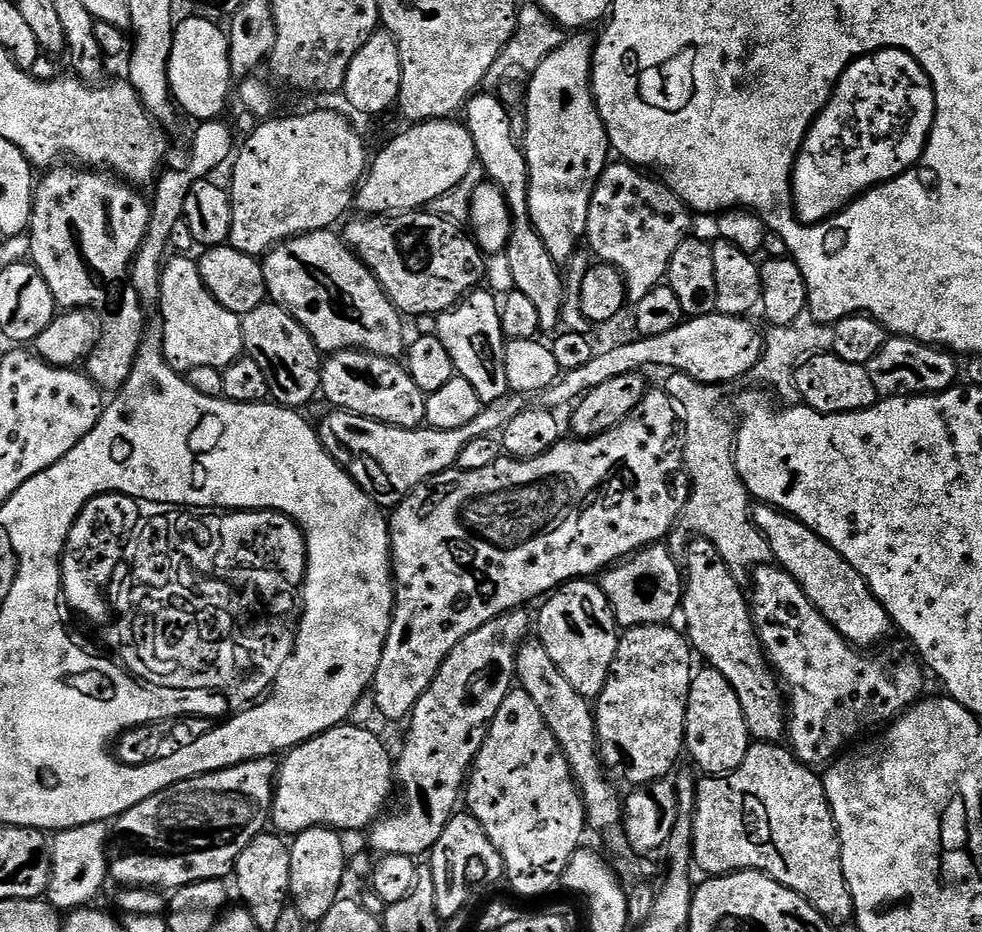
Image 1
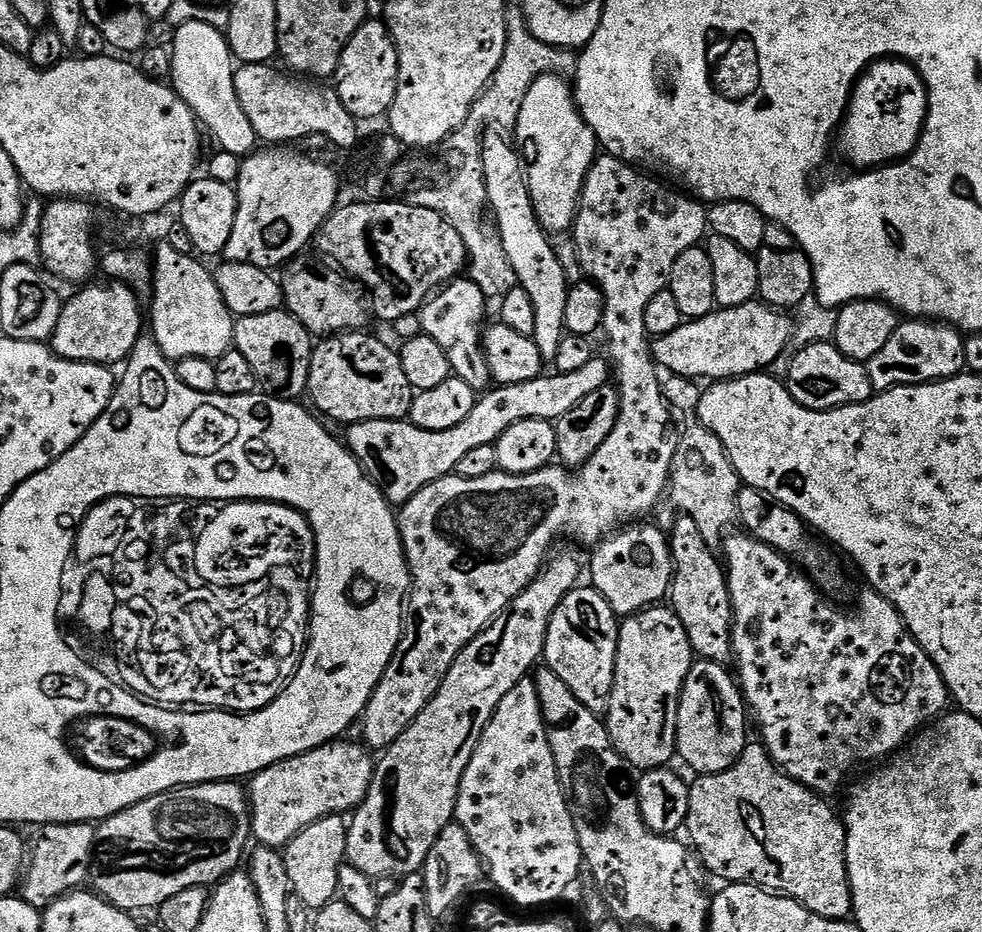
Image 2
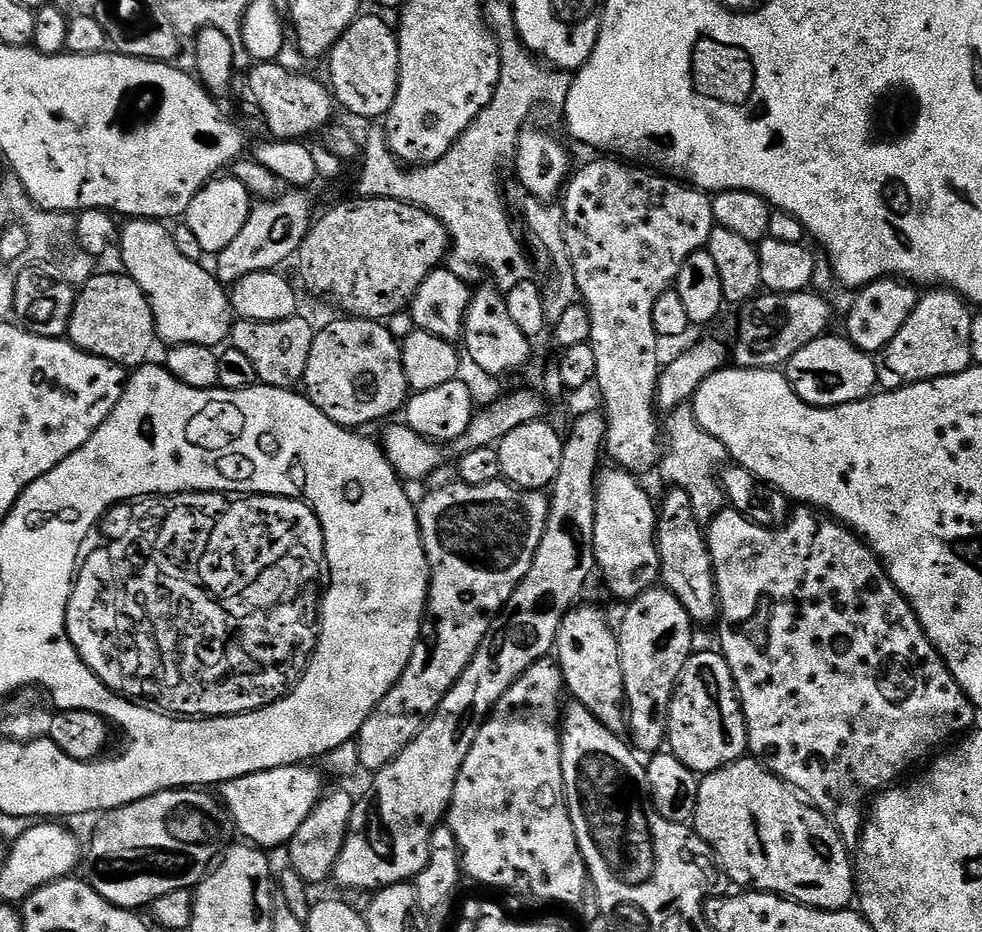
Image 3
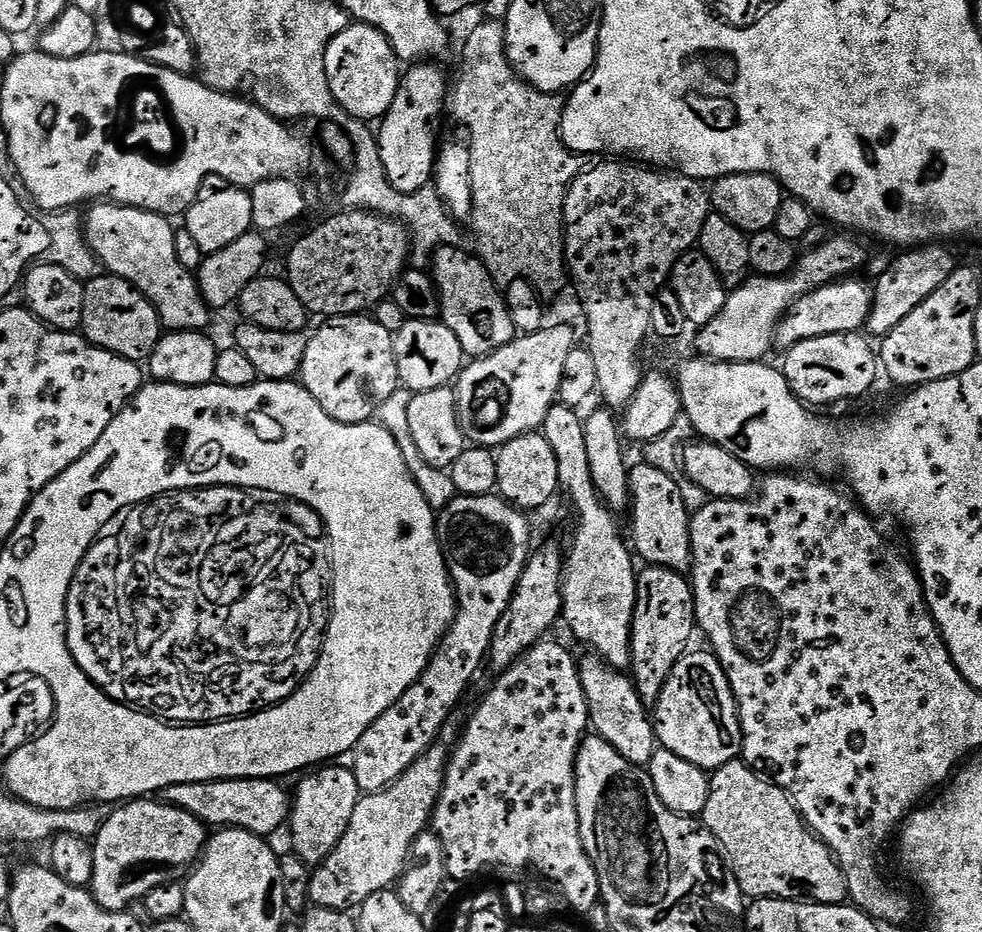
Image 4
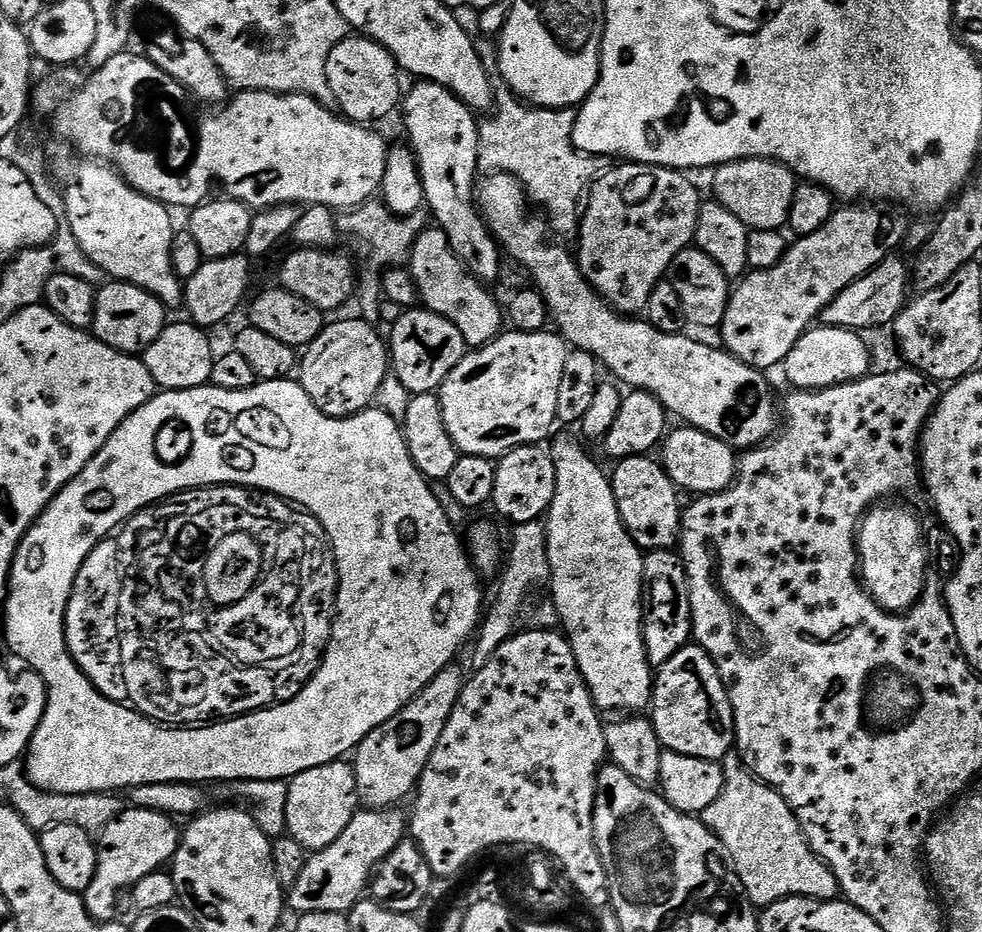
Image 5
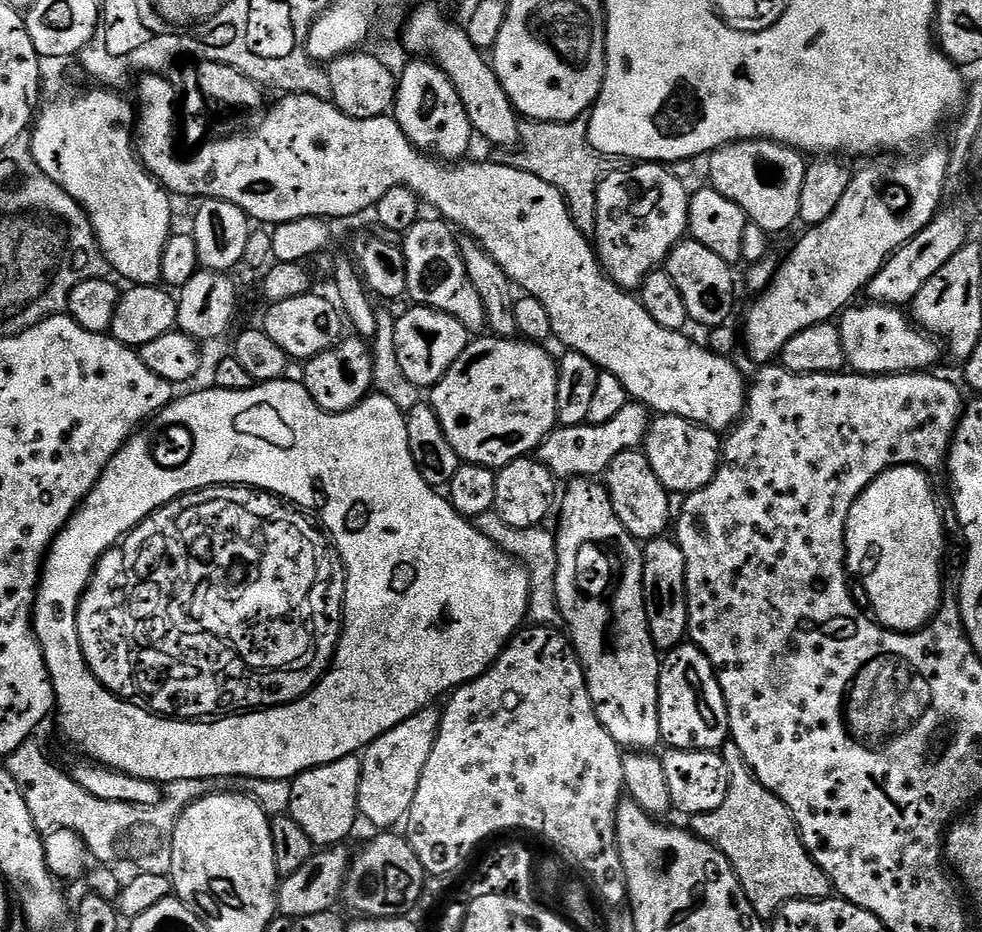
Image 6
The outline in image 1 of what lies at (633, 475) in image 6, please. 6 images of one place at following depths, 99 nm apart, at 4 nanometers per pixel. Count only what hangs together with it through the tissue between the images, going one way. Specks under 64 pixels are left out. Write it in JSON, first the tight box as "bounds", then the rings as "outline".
{"bounds":[682,538,786,741],"outline":[[[692,538],[682,556],[682,579],[682,620],[684,616],[684,624],[688,627],[686,639],[693,653],[730,682],[734,694],[738,694],[738,702],[742,702],[742,714],[753,741],[783,741],[786,736],[786,700],[778,687],[778,677],[756,637],[750,600],[736,581],[739,580],[737,573],[731,572],[721,560],[714,542]]]}

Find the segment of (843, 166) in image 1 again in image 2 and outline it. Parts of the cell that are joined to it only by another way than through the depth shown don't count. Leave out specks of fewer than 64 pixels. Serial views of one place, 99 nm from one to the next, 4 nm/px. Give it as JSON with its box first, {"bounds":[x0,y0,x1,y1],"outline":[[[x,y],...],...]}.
{"bounds":[836,58,928,170],"outline":[[[895,58],[877,60],[856,81],[848,112],[838,129],[836,148],[858,170],[870,170],[896,163],[916,148],[928,116],[928,90],[920,73],[907,61]]]}

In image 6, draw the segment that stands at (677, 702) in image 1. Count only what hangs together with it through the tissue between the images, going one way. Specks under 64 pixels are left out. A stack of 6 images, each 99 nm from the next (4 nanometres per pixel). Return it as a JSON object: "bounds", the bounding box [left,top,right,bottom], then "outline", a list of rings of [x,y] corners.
{"bounds":[643,538,688,650],"outline":[[[657,538],[643,545],[644,605],[648,629],[657,649],[671,650],[685,643],[688,635],[688,587],[686,558],[680,545],[672,538]]]}

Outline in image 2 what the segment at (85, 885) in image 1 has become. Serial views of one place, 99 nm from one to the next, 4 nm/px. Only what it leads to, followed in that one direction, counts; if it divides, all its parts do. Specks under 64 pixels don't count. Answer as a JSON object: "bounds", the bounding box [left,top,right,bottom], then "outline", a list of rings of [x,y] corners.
{"bounds":[22,824,96,909],"outline":[[[45,824],[39,829],[36,845],[31,845],[30,859],[22,877],[22,898],[30,906],[45,909],[52,901],[83,889],[94,872],[96,828],[87,824]]]}

